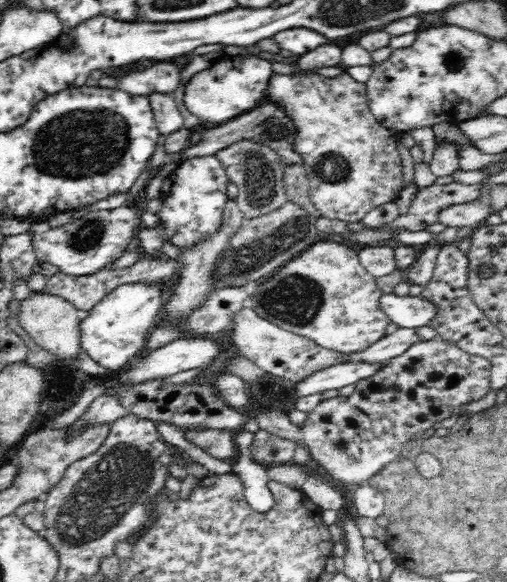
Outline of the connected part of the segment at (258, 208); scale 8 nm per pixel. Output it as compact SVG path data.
M248 138L222 148L215 156L222 162L229 180L236 183L239 193L236 197L243 218L254 219L280 209L287 199L283 182L285 165L280 163L278 154L260 142Z

